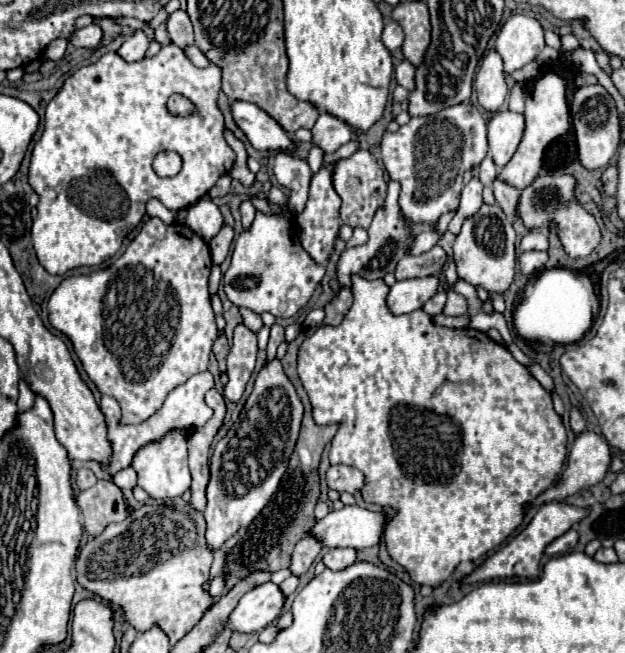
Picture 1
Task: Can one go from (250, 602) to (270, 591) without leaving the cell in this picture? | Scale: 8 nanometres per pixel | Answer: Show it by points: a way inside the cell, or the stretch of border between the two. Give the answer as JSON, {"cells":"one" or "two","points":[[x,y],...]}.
{"cells":"one","points":[[260,598]]}

